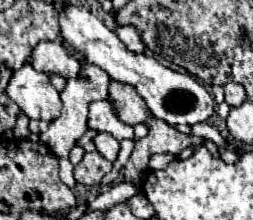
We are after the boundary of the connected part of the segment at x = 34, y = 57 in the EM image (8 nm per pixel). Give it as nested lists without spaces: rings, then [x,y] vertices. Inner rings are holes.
[[[58,40],[38,42],[30,54],[30,66],[44,74],[60,74],[66,80],[78,78],[82,72],[82,62]]]

